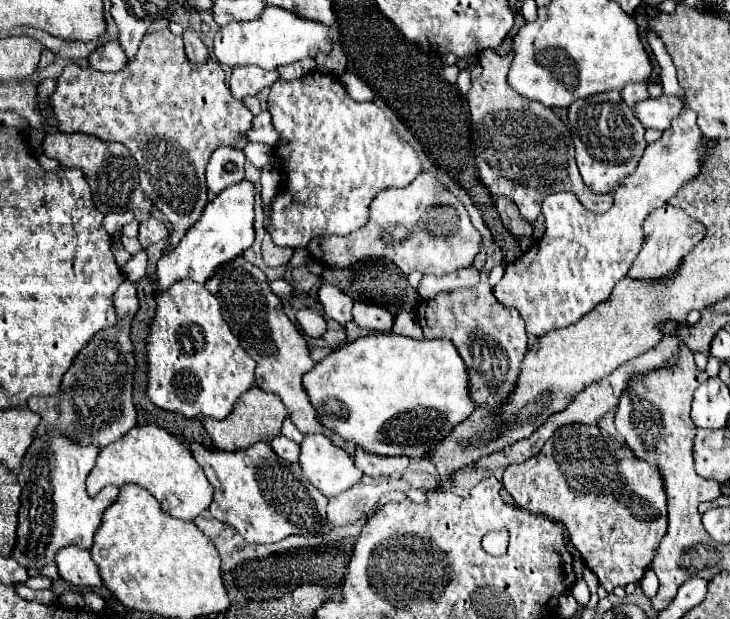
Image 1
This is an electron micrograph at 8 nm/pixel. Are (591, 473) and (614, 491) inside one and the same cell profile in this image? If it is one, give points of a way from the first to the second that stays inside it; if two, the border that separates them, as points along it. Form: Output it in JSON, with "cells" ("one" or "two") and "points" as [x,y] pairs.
{"cells":"one","points":[[604,481]]}

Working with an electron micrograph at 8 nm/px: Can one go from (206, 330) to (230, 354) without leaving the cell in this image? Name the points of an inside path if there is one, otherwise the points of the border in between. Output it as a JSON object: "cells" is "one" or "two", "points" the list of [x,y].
{"cells":"one","points":[[221,343]]}

